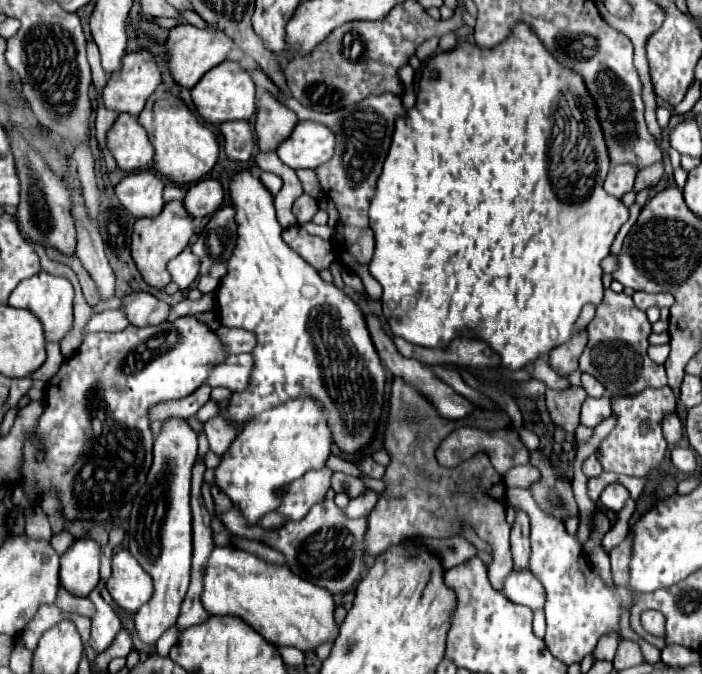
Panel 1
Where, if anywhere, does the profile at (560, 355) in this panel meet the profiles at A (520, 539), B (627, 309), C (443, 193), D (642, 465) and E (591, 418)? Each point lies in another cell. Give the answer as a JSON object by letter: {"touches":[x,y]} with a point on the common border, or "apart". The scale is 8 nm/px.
{"A":"apart","B":{"touches":[583,350]},"C":{"touches":[562,344]},"D":"apart","E":"apart"}

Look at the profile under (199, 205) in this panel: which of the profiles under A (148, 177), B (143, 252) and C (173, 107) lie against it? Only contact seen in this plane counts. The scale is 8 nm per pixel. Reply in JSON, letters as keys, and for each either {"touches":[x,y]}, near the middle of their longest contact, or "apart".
{"A":"apart","B":{"touches":[188,212]},"C":{"touches":[196,180]}}

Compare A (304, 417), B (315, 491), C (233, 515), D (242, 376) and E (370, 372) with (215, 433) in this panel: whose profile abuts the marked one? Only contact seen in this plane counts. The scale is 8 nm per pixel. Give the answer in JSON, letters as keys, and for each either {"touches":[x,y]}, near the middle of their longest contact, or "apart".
{"A":{"touches":[231,443]},"B":"apart","C":"apart","D":"apart","E":{"touches":[229,421]}}

